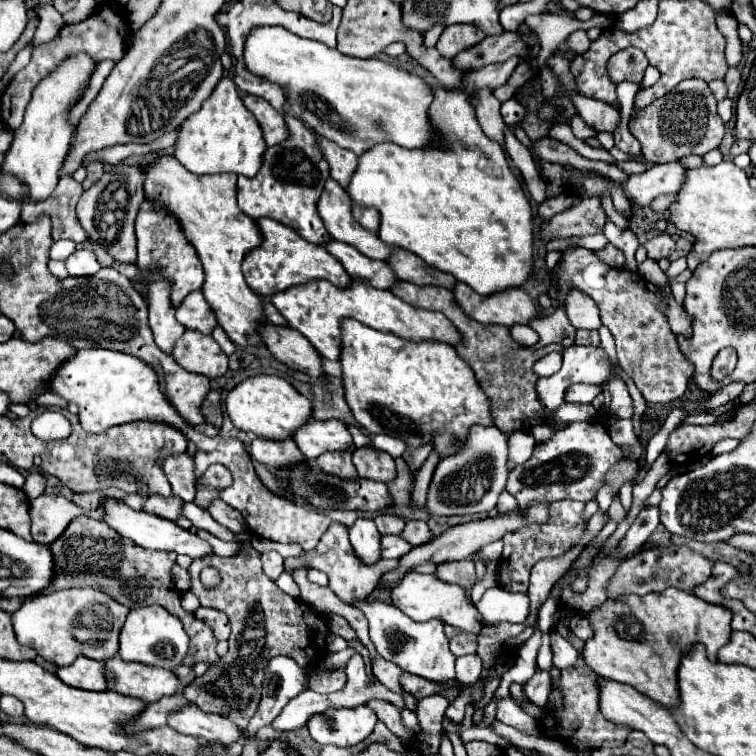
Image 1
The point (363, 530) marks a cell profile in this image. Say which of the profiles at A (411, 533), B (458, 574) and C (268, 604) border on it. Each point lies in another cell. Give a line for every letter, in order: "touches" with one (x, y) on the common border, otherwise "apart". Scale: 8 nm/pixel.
A: apart
B: apart
C: apart

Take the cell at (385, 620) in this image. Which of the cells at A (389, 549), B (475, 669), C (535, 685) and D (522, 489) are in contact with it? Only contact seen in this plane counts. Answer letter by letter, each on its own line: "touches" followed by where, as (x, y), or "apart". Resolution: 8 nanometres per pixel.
A: apart
B: touches (454, 668)
C: apart
D: apart

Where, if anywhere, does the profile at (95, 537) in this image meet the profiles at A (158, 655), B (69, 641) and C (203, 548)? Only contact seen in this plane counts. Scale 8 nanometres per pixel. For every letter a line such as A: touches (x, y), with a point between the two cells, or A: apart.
A: touches (171, 614)
B: touches (91, 588)
C: touches (134, 542)

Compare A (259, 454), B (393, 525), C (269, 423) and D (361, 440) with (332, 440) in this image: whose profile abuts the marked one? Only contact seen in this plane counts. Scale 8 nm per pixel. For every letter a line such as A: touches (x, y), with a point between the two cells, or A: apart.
A: touches (299, 449)
B: apart
C: touches (298, 426)
D: touches (351, 435)

